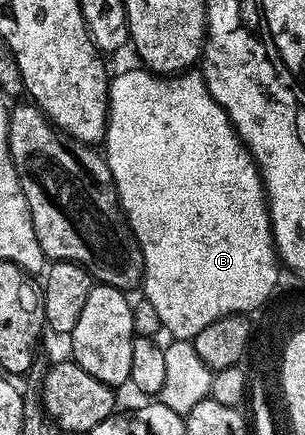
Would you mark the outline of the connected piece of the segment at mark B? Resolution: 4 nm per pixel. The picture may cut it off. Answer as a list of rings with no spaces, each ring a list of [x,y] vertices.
[[[145,68],[138,70],[122,70],[110,78],[110,111],[106,114],[106,136],[104,139],[104,157],[114,177],[114,187],[118,193],[118,202],[126,215],[126,222],[140,244],[140,252],[144,260],[144,272],[140,289],[152,300],[152,305],[160,315],[162,330],[170,333],[175,339],[193,340],[200,331],[208,328],[212,320],[220,320],[220,316],[229,314],[249,315],[257,312],[265,302],[272,298],[278,286],[278,270],[280,259],[274,249],[274,233],[270,223],[270,207],[266,204],[266,190],[262,186],[262,175],[250,154],[249,148],[240,140],[234,131],[230,117],[212,100],[212,92],[208,92],[208,84],[204,80],[201,69],[191,68],[180,74],[159,76],[151,74]]]

